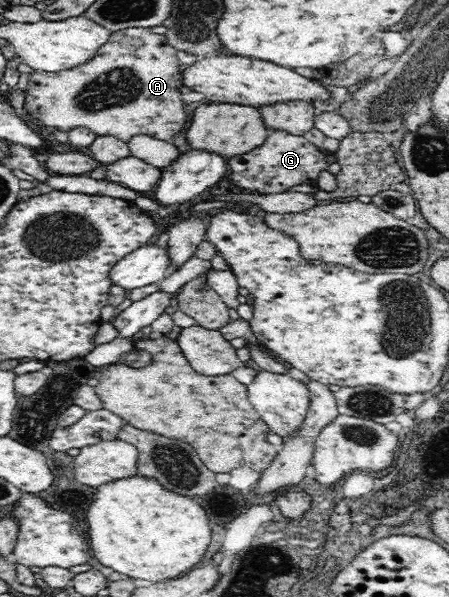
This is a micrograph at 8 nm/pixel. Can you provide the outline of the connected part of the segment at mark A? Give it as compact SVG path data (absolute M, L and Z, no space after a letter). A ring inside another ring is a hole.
M125 28L112 32L108 42L97 49L96 56L73 68L60 72L34 71L26 92L26 110L30 119L40 120L44 126L68 132L84 126L97 136L115 136L128 142L136 135L147 134L158 140L172 141L172 136L186 126L186 112L180 91L181 69L177 50L168 44L166 35L155 34L150 28Z

